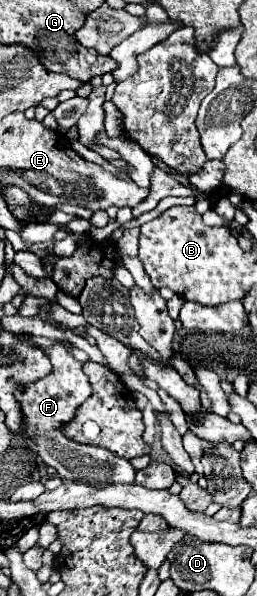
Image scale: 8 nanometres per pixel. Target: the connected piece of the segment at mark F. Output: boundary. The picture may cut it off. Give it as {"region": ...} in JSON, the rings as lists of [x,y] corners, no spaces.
{"region":[[[53,343],[51,347],[43,349],[45,355],[49,357],[53,371],[37,383],[29,383],[25,389],[17,387],[17,403],[21,407],[23,415],[23,441],[29,451],[41,457],[41,461],[49,467],[53,467],[61,479],[67,481],[79,481],[79,483],[89,483],[93,487],[107,487],[117,481],[121,483],[133,483],[135,481],[135,469],[131,463],[123,457],[113,455],[109,449],[97,447],[97,445],[87,445],[87,443],[77,443],[61,433],[61,427],[77,415],[77,407],[91,395],[91,385],[87,375],[83,373],[83,363],[79,363],[69,347],[65,343]]]}

